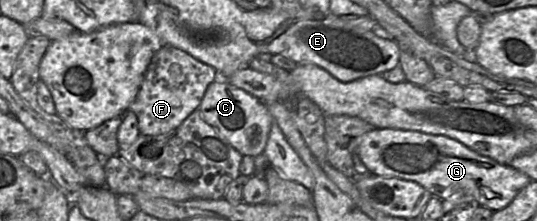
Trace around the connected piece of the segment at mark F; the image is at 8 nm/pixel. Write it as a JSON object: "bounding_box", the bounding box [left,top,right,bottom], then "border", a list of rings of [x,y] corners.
{"bounding_box":[130,45,218,136],"border":[[[163,45],[152,57],[139,92],[130,104],[138,119],[139,133],[158,136],[177,128],[193,111],[198,110],[209,84],[218,72],[189,53],[171,45]]]}

